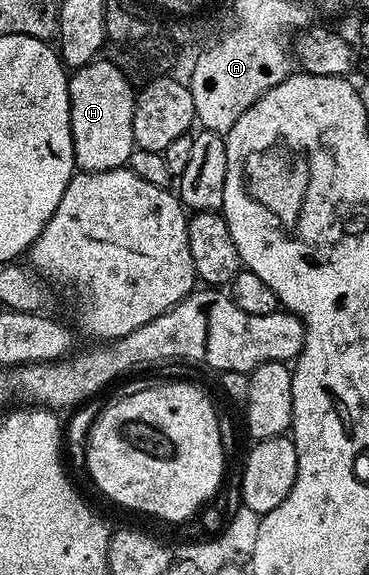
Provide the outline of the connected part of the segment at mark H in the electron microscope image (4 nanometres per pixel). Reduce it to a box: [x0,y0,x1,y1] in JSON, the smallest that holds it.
[69,58,135,172]

